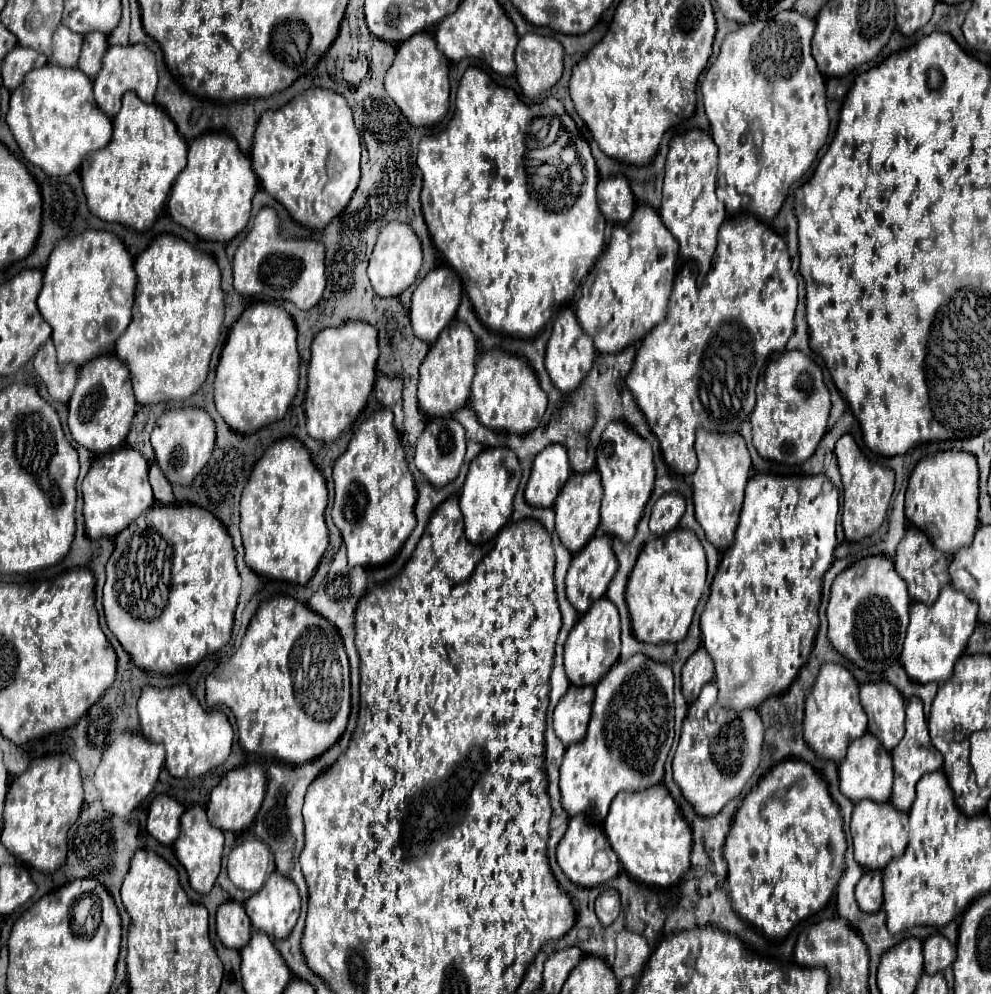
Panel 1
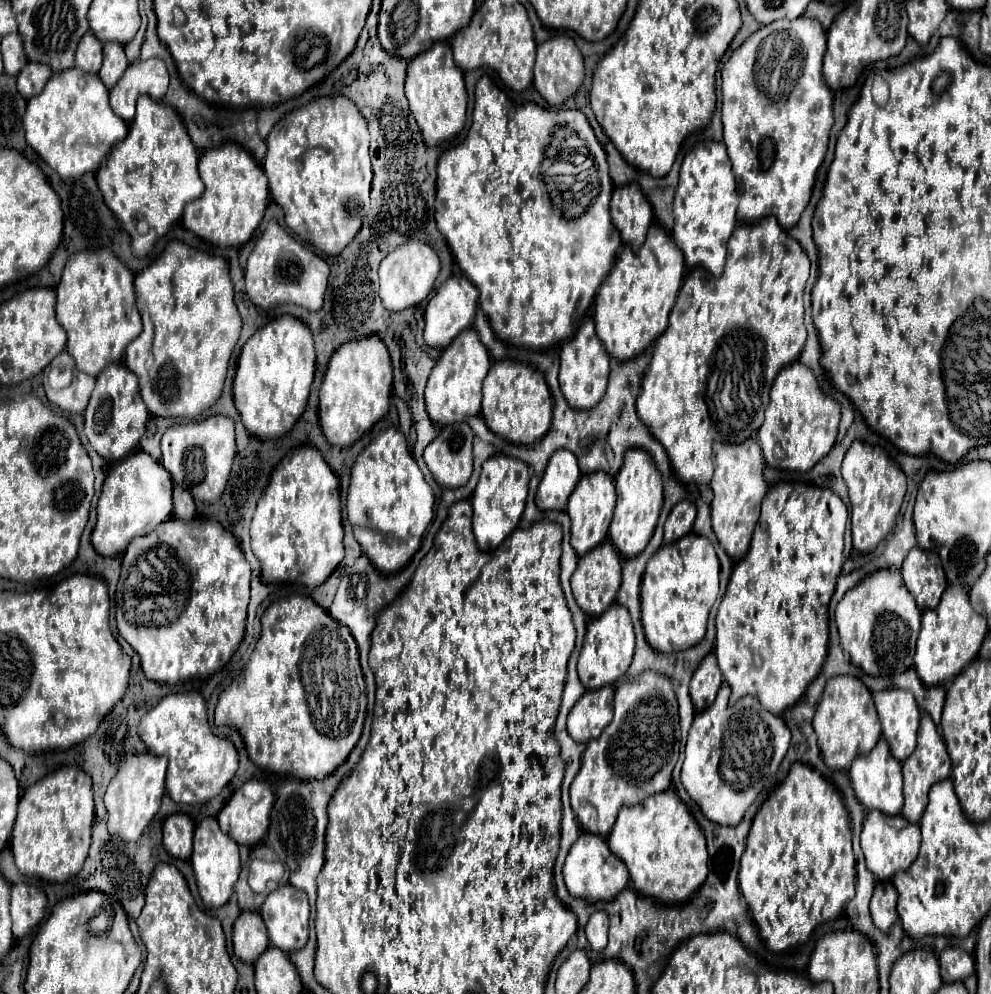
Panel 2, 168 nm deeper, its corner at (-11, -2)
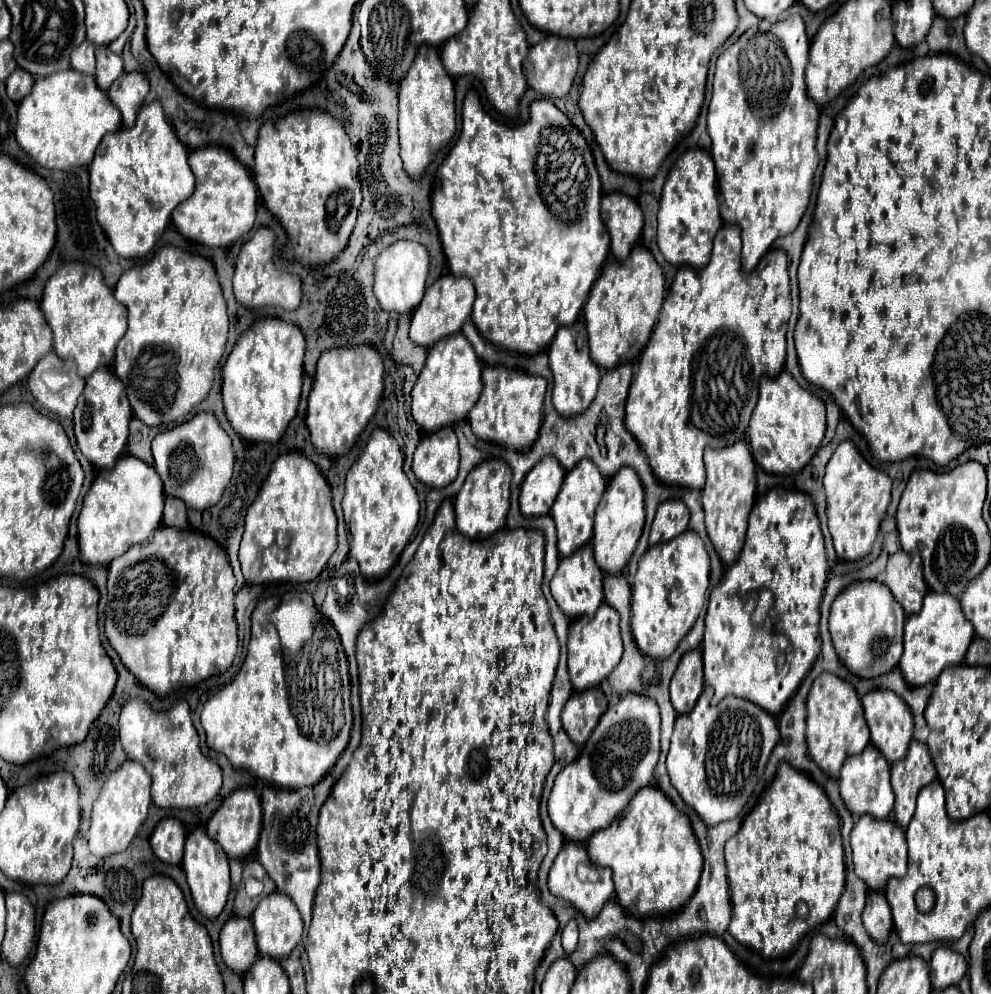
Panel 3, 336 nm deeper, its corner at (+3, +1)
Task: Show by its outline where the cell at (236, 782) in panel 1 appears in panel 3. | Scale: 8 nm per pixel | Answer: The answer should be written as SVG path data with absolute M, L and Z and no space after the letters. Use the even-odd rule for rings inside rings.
M240 788L240 790L232 792L222 802L222 806L214 812L214 816L210 818L210 822L206 826L206 832L208 832L208 836L214 842L218 842L222 846L222 850L226 852L228 858L246 860L248 856L254 854L254 850L258 846L260 828L262 828L262 806L260 806L260 798L256 796L254 790Z

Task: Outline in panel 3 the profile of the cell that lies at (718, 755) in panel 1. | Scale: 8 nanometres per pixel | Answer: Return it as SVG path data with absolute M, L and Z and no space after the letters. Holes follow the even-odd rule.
M706 686L694 710L676 718L666 766L672 786L678 790L682 800L698 812L704 824L714 826L740 814L758 780L762 778L770 752L776 746L780 734L774 716L756 704L750 704L744 698L728 696L718 706L710 706L710 698L712 692L710 686ZM708 748L710 778L706 774Z

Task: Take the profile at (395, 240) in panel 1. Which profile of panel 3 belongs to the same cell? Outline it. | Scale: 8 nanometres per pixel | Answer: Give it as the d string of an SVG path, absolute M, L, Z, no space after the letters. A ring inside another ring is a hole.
M398 240L392 246L388 246L376 260L376 274L374 274L374 294L380 302L380 306L390 314L404 314L412 312L426 290L426 278L430 268L430 256L426 248L418 242Z

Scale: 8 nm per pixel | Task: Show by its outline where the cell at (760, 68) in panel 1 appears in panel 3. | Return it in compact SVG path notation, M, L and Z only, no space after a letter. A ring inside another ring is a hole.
M798 14L788 16L786 20L780 22L768 22L762 20L760 24L748 28L724 54L720 54L718 62L716 62L716 72L714 72L714 86L712 86L712 100L710 100L710 108L708 108L708 134L712 138L712 160L716 164L718 176L720 176L720 192L722 192L722 202L720 202L720 216L724 222L728 224L738 224L742 230L742 268L746 268L746 272L752 272L758 264L758 260L766 254L766 250L770 248L770 244L780 238L786 236L790 232L796 230L798 222L802 220L808 204L810 204L810 192L812 192L812 178L814 172L818 168L820 156L816 152L816 128L818 128L818 106L814 104L814 100L810 100L806 96L806 84L804 84L804 70L808 64L808 36L804 30L804 22Z

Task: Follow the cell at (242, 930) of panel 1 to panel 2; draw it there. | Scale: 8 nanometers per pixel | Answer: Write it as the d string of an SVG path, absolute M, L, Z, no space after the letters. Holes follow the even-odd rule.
M242 911L234 921L232 933L234 955L246 963L254 963L268 947L268 935L258 911Z

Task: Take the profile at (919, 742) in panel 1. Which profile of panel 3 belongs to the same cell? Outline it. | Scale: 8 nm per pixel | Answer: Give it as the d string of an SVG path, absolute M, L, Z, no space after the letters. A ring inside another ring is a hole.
M912 740L906 758L892 764L892 788L896 794L894 816L900 828L906 828L914 816L918 792L936 780L936 768L926 744Z

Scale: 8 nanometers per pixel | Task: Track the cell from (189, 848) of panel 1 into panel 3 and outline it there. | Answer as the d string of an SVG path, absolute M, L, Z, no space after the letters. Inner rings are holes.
M196 828L194 832L188 834L186 846L184 846L182 868L186 872L188 886L192 890L192 900L196 904L196 908L204 916L216 918L224 910L228 894L230 894L230 870L228 870L226 854L222 852L222 848L214 840L208 838L208 834L202 828Z

